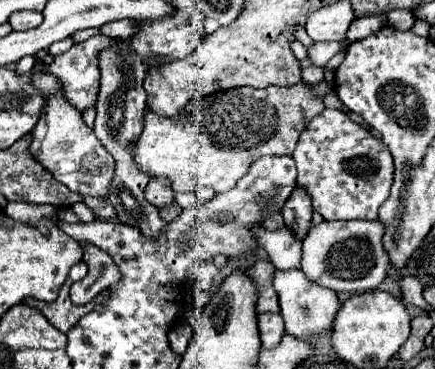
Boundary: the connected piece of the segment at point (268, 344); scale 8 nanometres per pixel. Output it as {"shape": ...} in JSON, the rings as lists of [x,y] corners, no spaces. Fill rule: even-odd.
{"shape":[[[259,313],[257,315],[257,325],[259,325],[261,347],[265,347],[265,349],[277,347],[283,333],[285,333],[281,313]]]}

